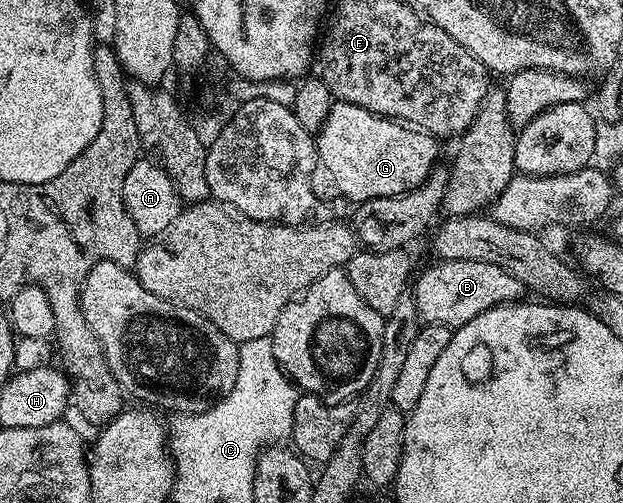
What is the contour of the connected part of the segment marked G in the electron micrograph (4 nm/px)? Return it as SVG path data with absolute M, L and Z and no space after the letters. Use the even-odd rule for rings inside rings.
M335 101L334 107L328 112L328 120L324 120L321 130L317 131L316 141L318 147L318 160L321 169L327 170L330 173L330 178L334 181L334 186L346 198L351 198L354 204L360 202L367 202L370 198L391 198L397 194L406 194L409 190L414 190L434 171L438 158L438 146L440 146L439 139L432 134L425 134L422 130L415 130L401 122L396 122L392 118L381 118L378 114L368 112L364 108L360 108L356 104L348 104L347 102Z

